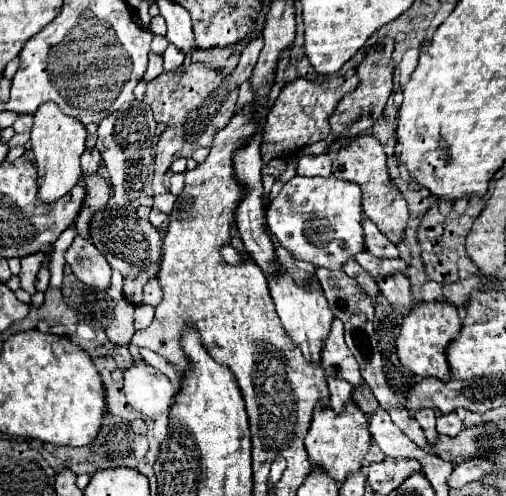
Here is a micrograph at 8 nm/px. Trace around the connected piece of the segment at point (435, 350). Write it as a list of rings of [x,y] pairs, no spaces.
[[[446,301],[436,303],[418,303],[408,317],[404,317],[404,323],[400,327],[400,335],[396,339],[396,353],[400,363],[420,375],[420,377],[436,377],[440,381],[450,379],[450,365],[446,359],[446,347],[456,337],[456,333],[462,329],[462,321],[458,317],[458,311],[454,305]]]

